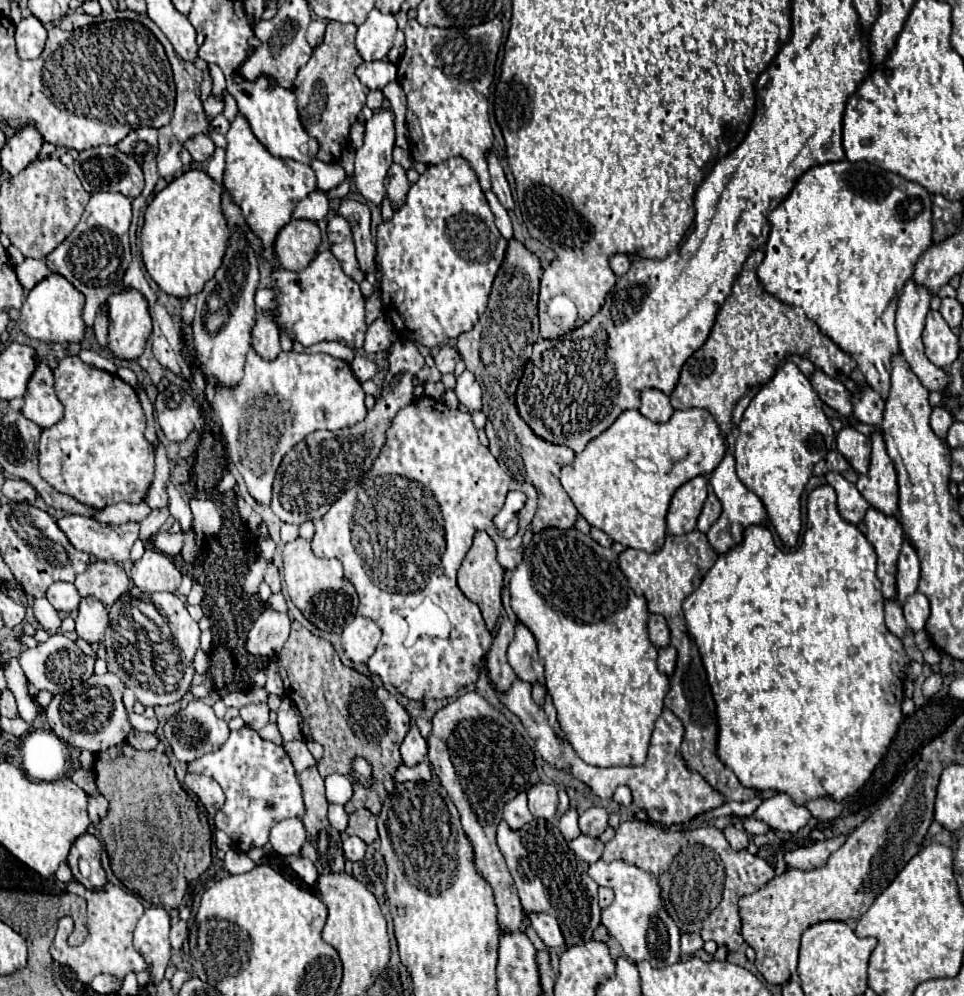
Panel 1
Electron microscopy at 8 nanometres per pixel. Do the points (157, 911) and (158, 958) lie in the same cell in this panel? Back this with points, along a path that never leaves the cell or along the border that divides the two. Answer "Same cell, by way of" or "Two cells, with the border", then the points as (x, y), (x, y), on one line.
Same cell, by way of (154, 935)

